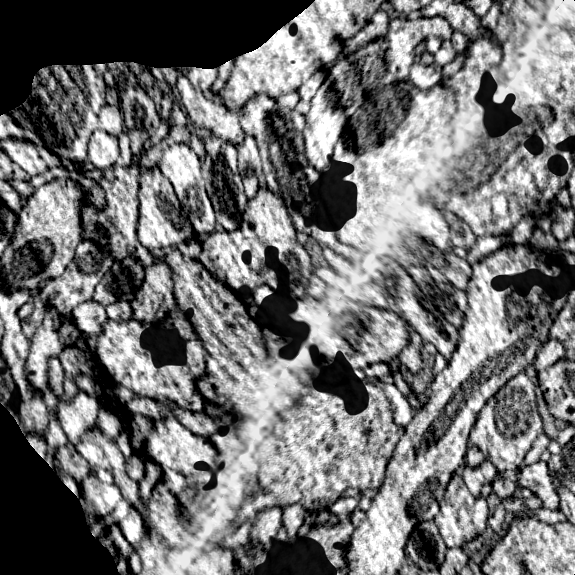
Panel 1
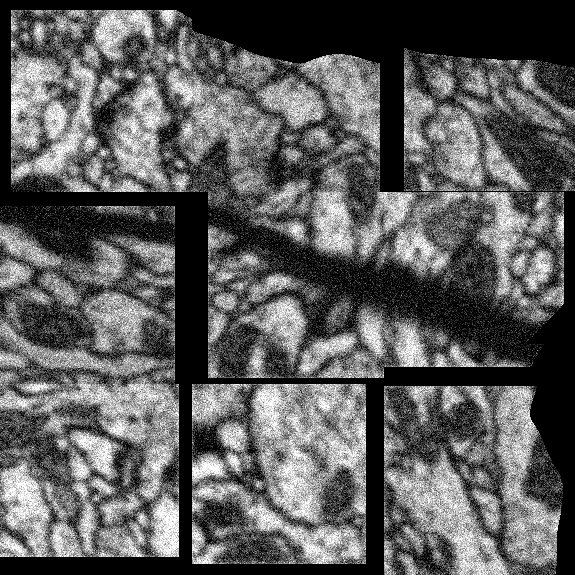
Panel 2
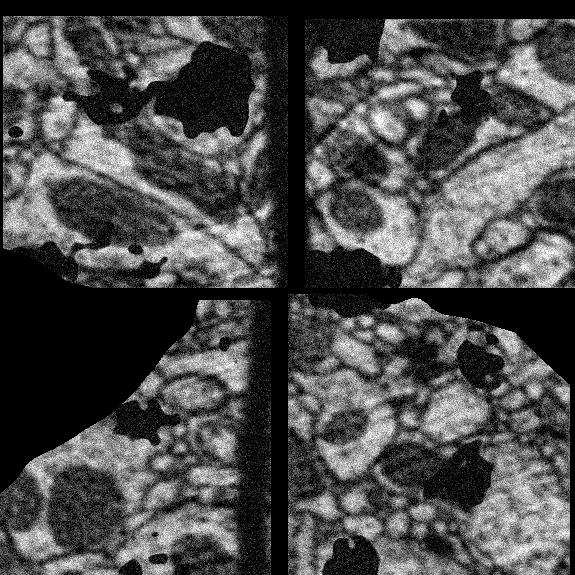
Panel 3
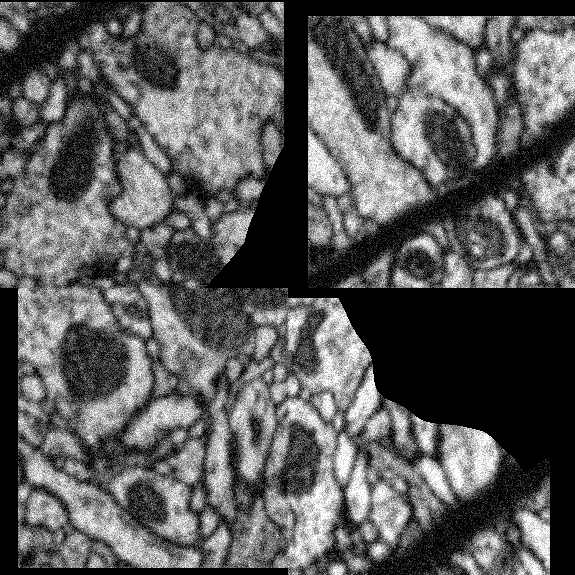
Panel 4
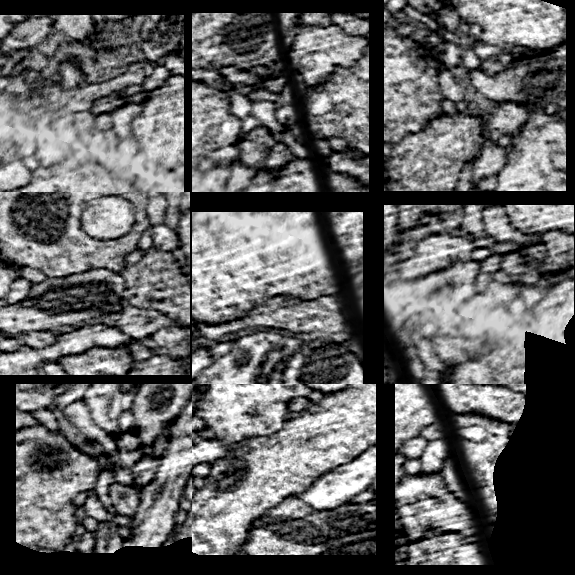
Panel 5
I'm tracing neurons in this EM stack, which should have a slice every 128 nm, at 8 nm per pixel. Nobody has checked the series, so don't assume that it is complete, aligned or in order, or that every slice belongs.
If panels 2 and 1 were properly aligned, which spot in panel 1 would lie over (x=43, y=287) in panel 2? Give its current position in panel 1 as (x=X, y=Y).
(x=247, y=176)

